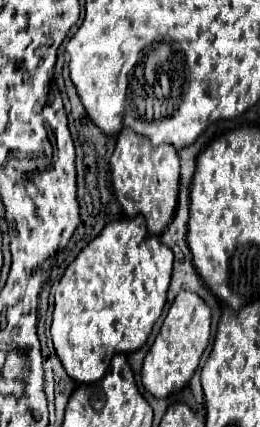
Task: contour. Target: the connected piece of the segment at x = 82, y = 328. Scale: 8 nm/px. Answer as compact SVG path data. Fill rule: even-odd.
M143 216L125 218L109 222L101 234L91 240L81 254L67 266L57 292L55 292L55 310L51 324L51 338L55 352L67 370L67 374L79 384L91 384L101 380L109 368L113 354L135 352L147 342L147 336L153 330L153 324L161 316L161 310L167 300L167 288L171 280L173 252L161 244L157 234L147 232Z

